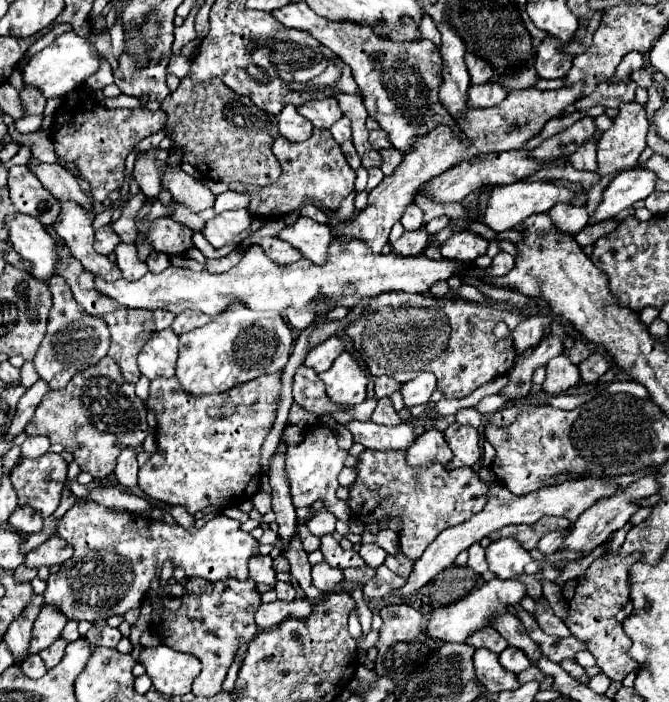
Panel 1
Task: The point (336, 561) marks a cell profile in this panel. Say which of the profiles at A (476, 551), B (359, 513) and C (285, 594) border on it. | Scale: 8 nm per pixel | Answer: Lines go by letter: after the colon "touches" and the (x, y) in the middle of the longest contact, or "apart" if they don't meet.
A: apart
B: apart
C: apart

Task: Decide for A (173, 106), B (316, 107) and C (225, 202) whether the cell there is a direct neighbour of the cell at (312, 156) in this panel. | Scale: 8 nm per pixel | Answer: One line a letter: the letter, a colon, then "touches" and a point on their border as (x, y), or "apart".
A: touches (269, 183)
B: touches (321, 128)
C: touches (244, 193)

